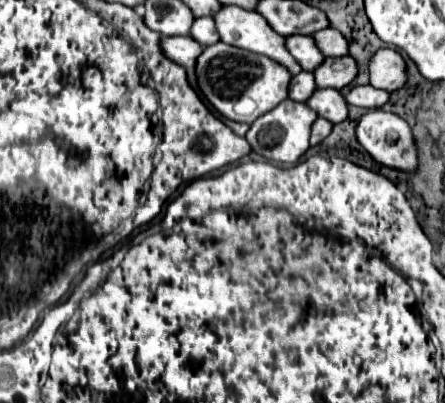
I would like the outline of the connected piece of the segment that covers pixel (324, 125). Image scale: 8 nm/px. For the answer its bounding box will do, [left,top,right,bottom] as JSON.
[310,118,334,146]

